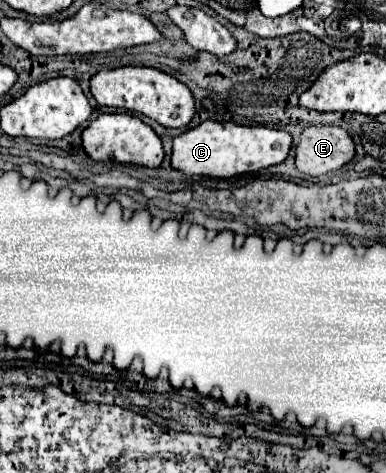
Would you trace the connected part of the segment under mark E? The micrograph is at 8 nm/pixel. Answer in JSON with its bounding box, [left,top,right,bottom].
[296,127,354,177]

